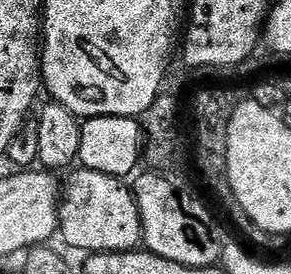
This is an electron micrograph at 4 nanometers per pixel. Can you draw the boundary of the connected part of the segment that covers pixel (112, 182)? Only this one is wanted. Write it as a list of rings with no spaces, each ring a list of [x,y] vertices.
[[[84,169],[74,170],[73,173],[69,180],[64,180],[57,208],[60,238],[65,238],[67,246],[84,253],[106,255],[138,250],[143,243],[141,218],[130,184],[107,173]]]

